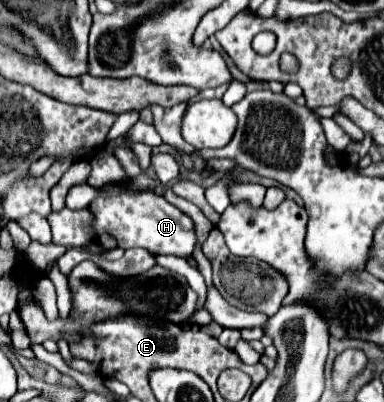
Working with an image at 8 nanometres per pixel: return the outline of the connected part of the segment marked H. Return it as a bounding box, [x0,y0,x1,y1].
[88,189,196,257]

